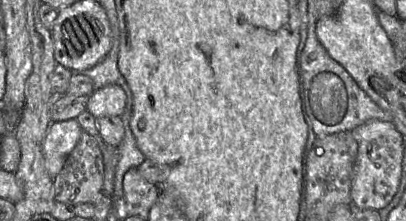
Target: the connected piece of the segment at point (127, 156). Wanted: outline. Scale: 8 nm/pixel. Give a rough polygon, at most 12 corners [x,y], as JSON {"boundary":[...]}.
{"boundary":[[133,98],[121,115],[124,137],[117,147],[114,198],[122,198],[125,173],[146,159],[130,128]]}

